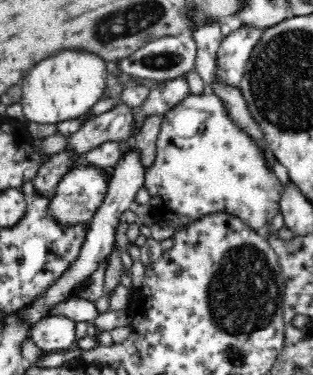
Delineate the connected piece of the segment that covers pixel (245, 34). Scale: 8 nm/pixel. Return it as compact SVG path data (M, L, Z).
M242 24L223 38L217 53L217 74L221 81L240 85L248 59L263 33L261 27Z

